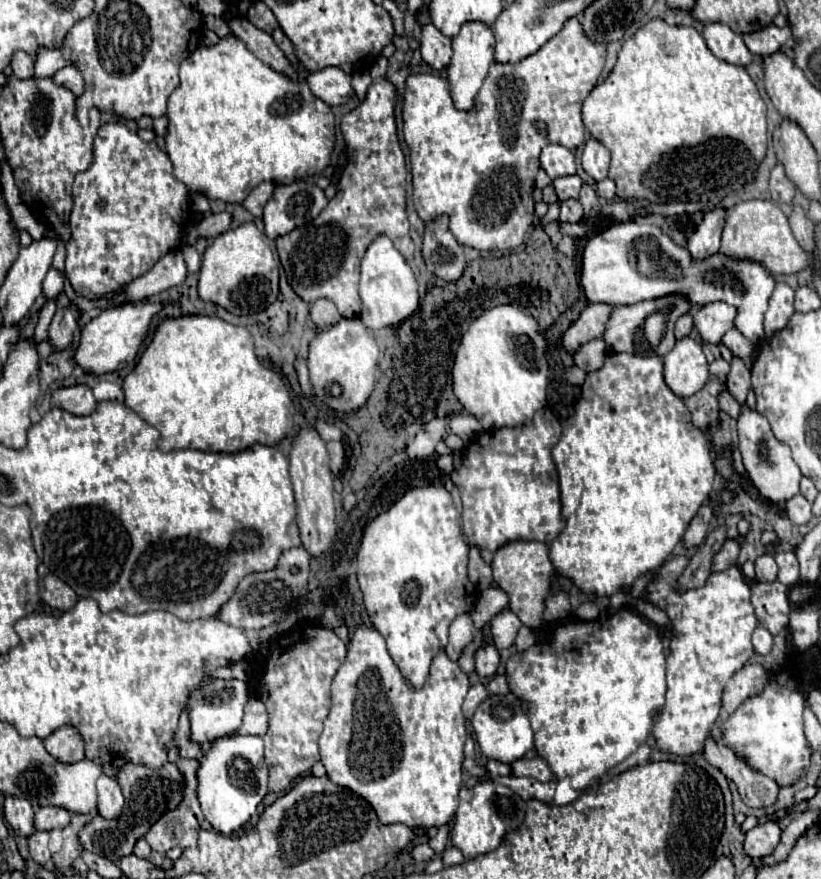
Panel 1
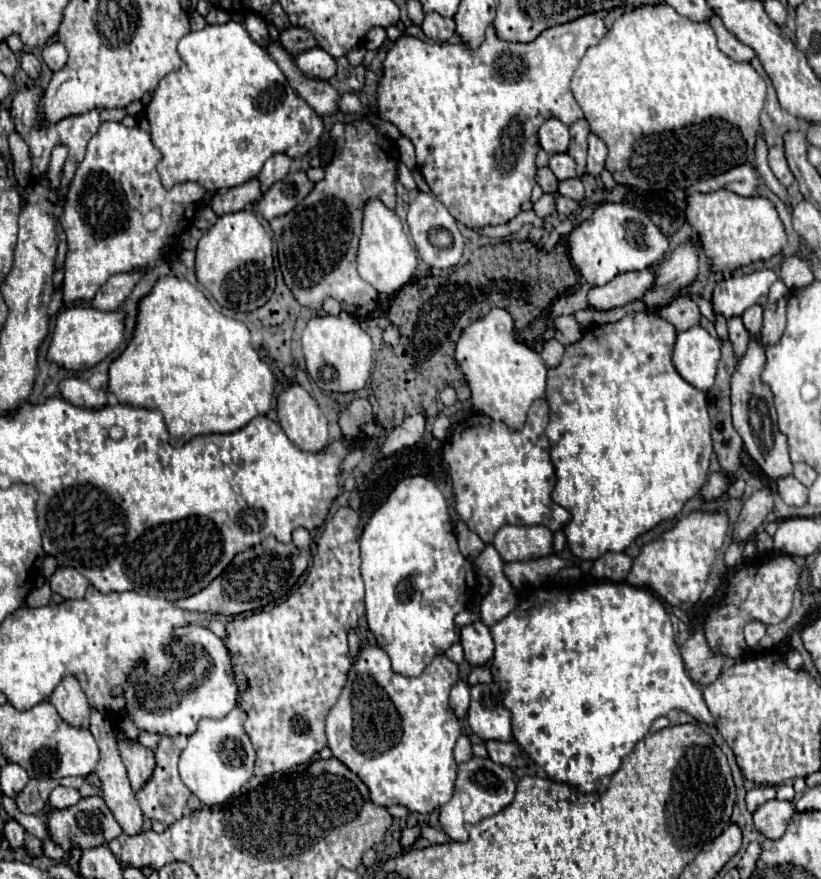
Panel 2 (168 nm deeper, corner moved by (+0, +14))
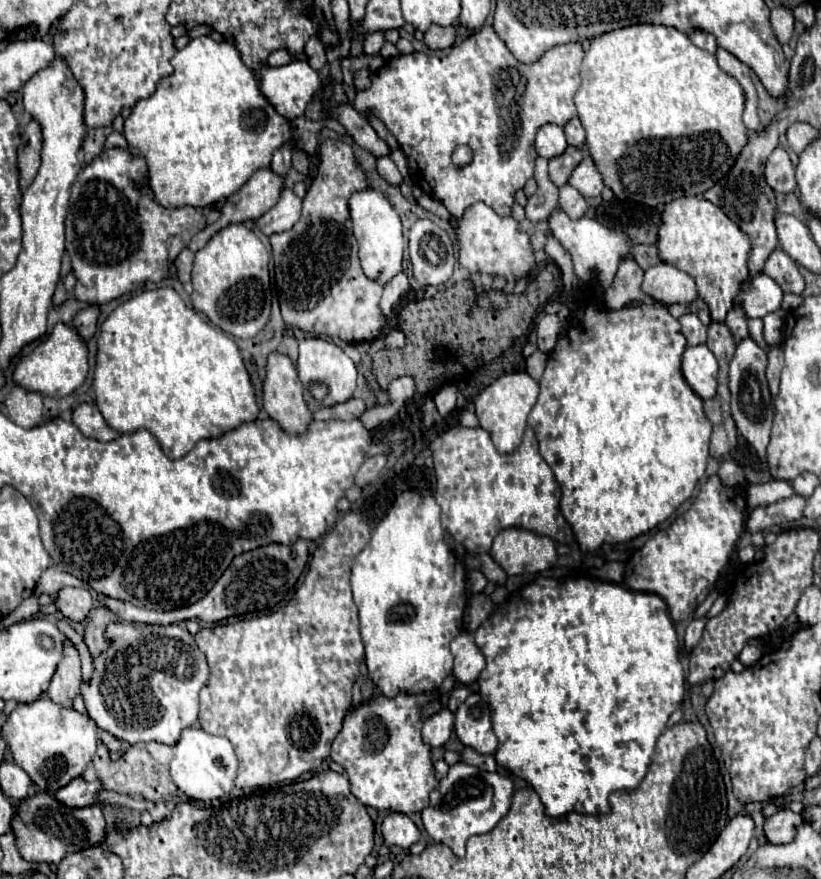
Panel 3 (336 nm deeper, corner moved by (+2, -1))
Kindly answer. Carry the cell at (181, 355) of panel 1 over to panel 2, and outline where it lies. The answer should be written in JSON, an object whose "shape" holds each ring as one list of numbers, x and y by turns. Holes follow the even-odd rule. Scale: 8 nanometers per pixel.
{"shape":[[161,276,151,292,139,300,133,338,109,366,109,392,121,404,149,410,157,408,165,418,173,446,183,446,201,434,235,432,255,416,267,414,273,406,273,384,275,376,271,368,259,360,249,344,247,326,223,316,201,290,175,276]]}

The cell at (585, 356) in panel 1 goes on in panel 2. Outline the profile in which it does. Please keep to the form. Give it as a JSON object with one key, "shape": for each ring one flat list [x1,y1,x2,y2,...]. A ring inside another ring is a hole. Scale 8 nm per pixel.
{"shape":[[557,316,555,318,555,338,561,344,573,344,581,338,583,328,573,316]]}

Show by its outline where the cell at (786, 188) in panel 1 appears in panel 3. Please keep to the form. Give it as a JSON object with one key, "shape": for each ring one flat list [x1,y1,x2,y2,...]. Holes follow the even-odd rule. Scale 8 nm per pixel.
{"shape":[[777,147,769,155,767,165,765,165,765,179,767,179,767,185,777,193,793,193,797,189,795,169,785,149]]}

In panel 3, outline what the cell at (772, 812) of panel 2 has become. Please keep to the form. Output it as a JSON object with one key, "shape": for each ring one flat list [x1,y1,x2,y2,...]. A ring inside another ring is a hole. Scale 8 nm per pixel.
{"shape":[[779,809,773,817,765,819,763,831,769,843,775,843,775,845,791,843,801,823,803,823,803,817,799,813,793,813,789,809]]}

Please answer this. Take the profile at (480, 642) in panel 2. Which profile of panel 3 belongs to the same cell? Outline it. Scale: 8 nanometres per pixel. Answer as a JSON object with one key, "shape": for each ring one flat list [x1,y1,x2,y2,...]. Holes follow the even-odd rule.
{"shape":[[461,633,451,641,451,653,455,657,455,665,453,665,453,675,459,683,469,685,473,683,479,673,485,667,485,655,481,653,481,649,475,643,475,635,473,633]]}

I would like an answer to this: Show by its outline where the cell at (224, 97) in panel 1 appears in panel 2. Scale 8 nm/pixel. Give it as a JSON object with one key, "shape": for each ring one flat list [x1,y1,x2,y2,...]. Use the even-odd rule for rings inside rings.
{"shape":[[229,20,225,24,207,24,199,32,189,32,187,36,183,36,179,40,179,54,183,58,181,68,177,72,167,74,159,82,159,86,151,94,151,102,145,106,145,116,147,116,147,122,149,122,149,134,151,134,153,146,161,152,161,162,157,164,157,170,159,170,159,176,161,176,161,182,165,184,165,188,173,188,179,182,197,182,205,190,233,188,233,186,239,186,239,184,255,178,261,172,261,168,263,168,263,164,269,156,273,156,277,152,285,152,289,158,301,158,309,152,309,148,313,148,319,142,319,136,323,134,323,120,313,112,313,108,309,108,309,104,305,104,305,100,301,100,293,92,293,88,285,80,285,74,275,64,275,60,269,56,267,50,263,50,257,42,251,40,251,36,243,28,243,24]]}

